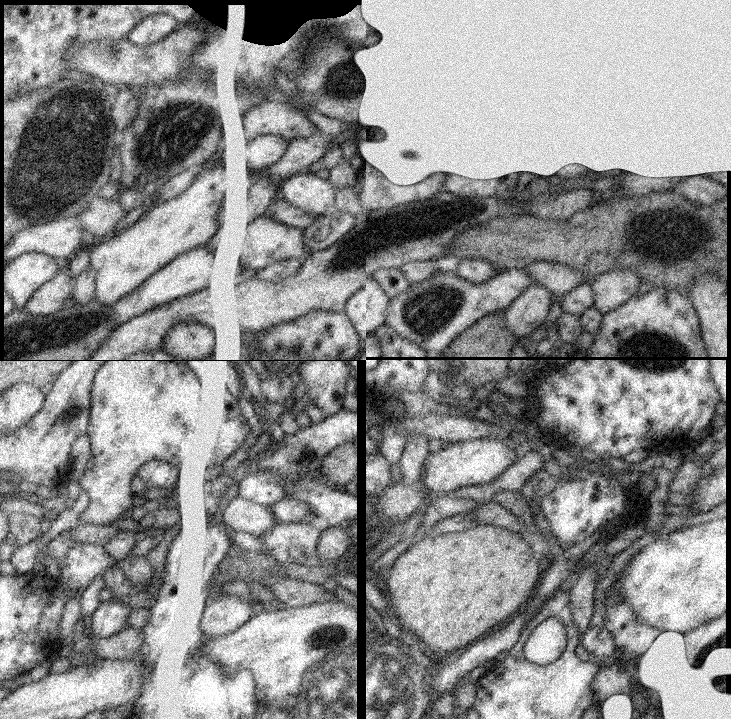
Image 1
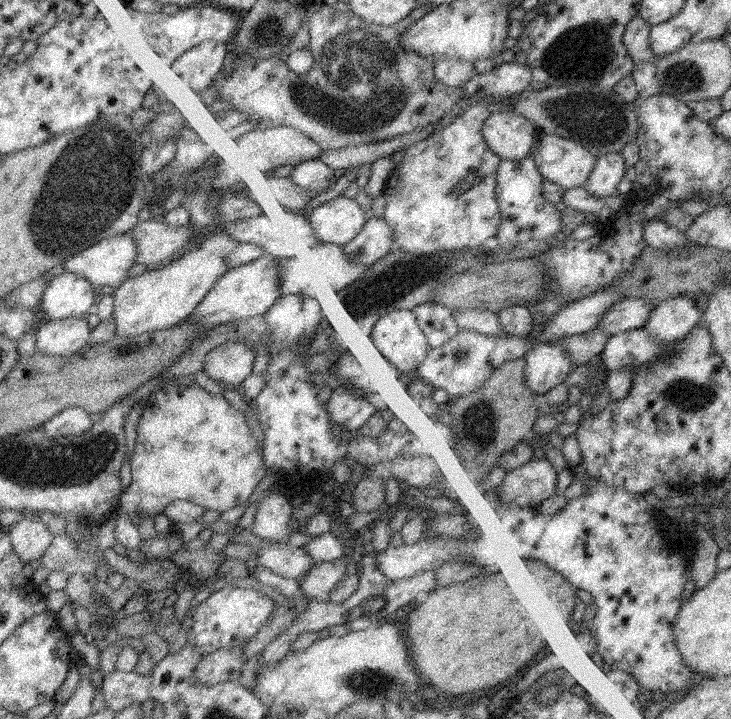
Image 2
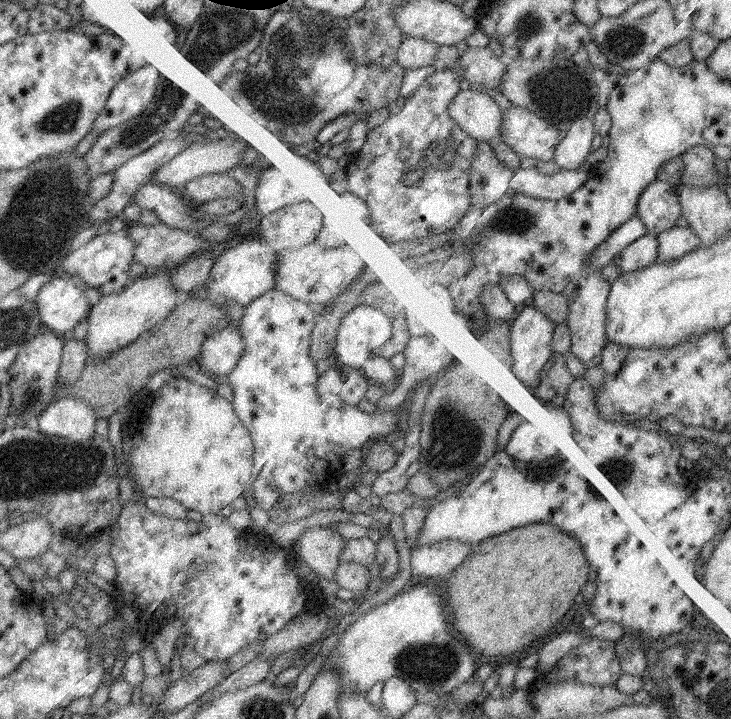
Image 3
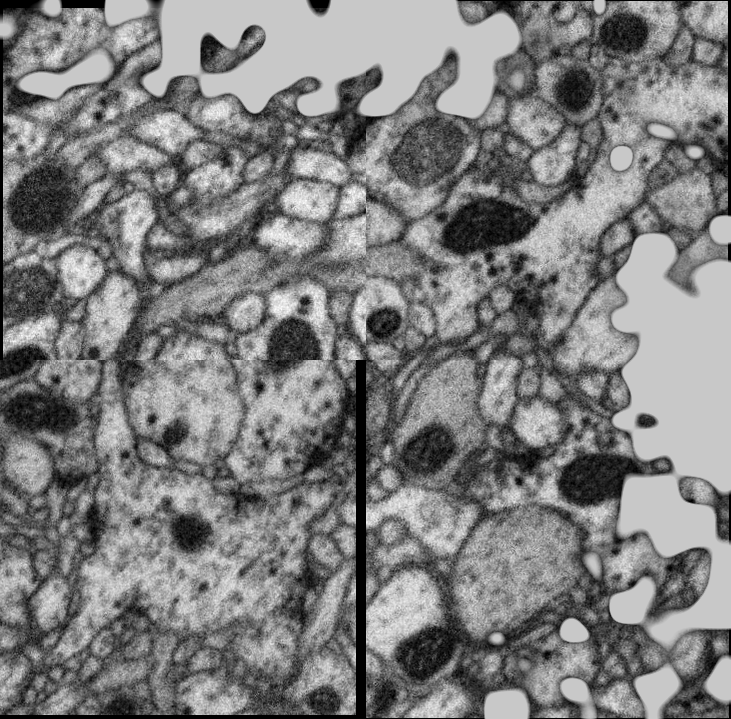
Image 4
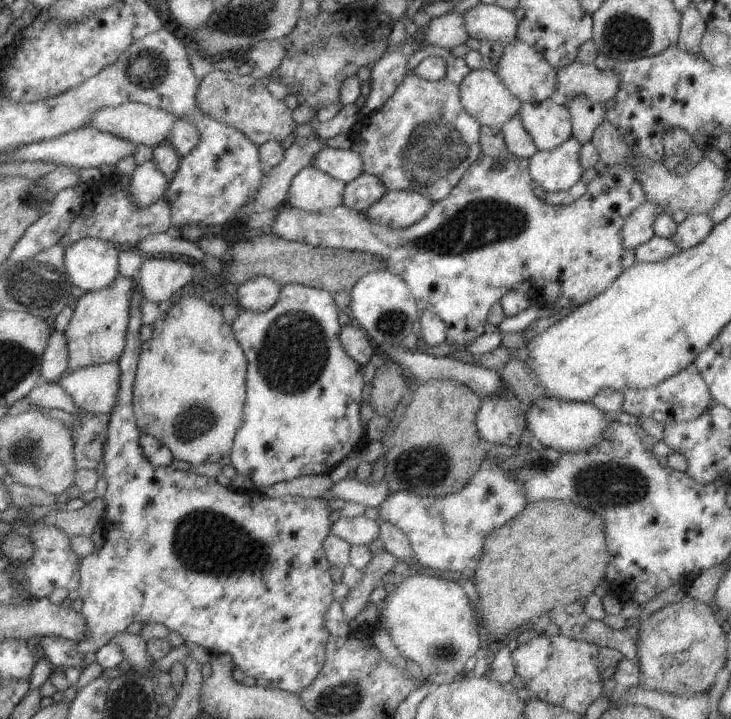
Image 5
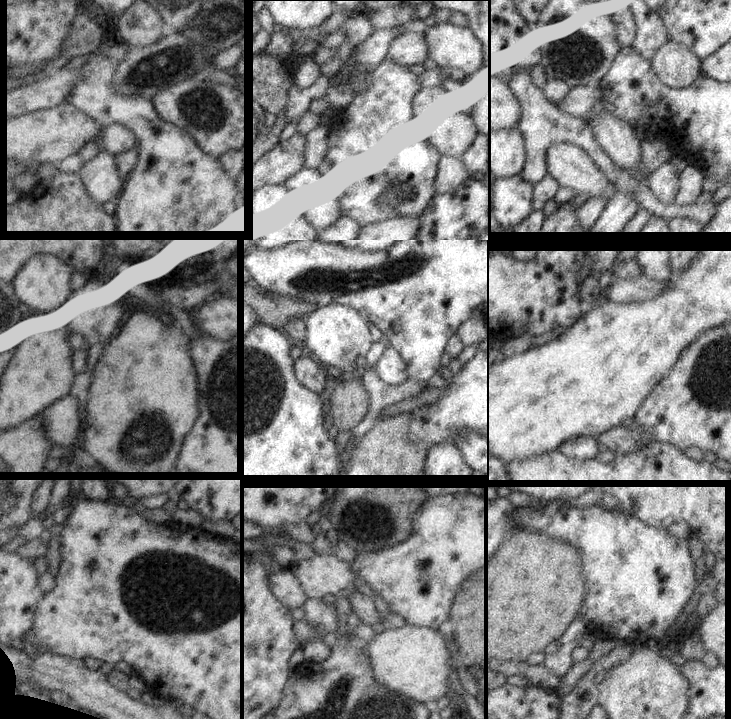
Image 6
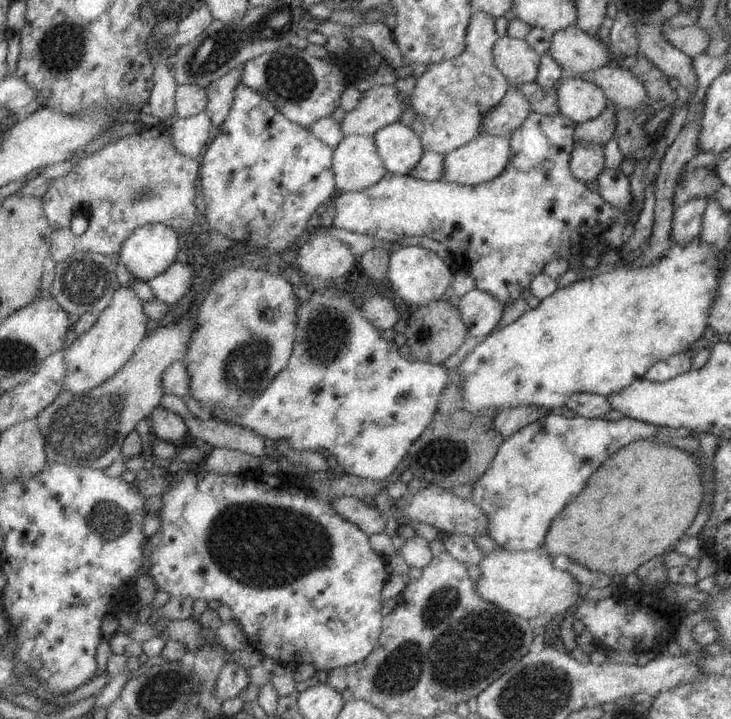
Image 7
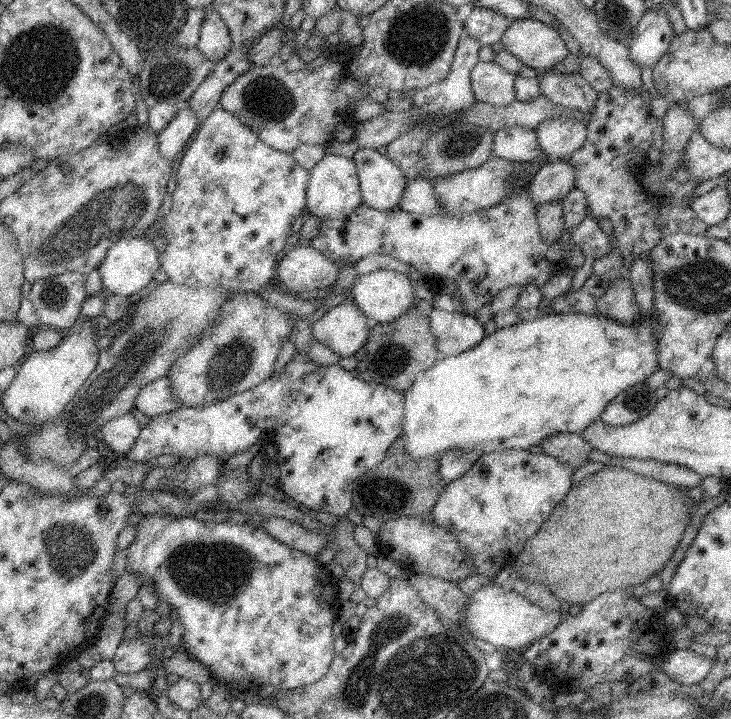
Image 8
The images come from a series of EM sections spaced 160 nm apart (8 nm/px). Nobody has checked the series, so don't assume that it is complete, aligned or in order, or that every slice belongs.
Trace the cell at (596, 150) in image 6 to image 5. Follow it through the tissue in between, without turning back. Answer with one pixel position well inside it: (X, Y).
(585, 116)

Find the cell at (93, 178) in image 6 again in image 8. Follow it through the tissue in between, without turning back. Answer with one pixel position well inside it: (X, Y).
(171, 140)

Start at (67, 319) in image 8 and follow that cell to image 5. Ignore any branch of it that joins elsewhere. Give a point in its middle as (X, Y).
(40, 285)

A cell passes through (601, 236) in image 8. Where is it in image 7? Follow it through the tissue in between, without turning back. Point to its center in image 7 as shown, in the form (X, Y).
(613, 187)

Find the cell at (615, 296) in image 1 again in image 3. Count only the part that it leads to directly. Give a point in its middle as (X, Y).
(675, 242)

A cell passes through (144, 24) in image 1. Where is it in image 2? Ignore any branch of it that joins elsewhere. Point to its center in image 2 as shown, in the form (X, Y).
(192, 71)

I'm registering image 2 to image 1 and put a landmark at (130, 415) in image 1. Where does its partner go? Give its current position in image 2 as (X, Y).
(162, 451)

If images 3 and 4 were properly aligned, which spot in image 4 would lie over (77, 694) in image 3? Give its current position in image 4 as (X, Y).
(50, 654)

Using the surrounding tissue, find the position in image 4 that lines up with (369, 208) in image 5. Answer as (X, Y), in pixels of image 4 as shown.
(366, 208)

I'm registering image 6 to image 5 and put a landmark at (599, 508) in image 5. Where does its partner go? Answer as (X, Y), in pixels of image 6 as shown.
(552, 552)

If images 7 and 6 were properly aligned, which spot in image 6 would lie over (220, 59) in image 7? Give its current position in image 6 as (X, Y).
(140, 89)

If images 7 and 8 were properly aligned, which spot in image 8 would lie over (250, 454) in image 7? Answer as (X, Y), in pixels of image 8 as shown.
(209, 474)

